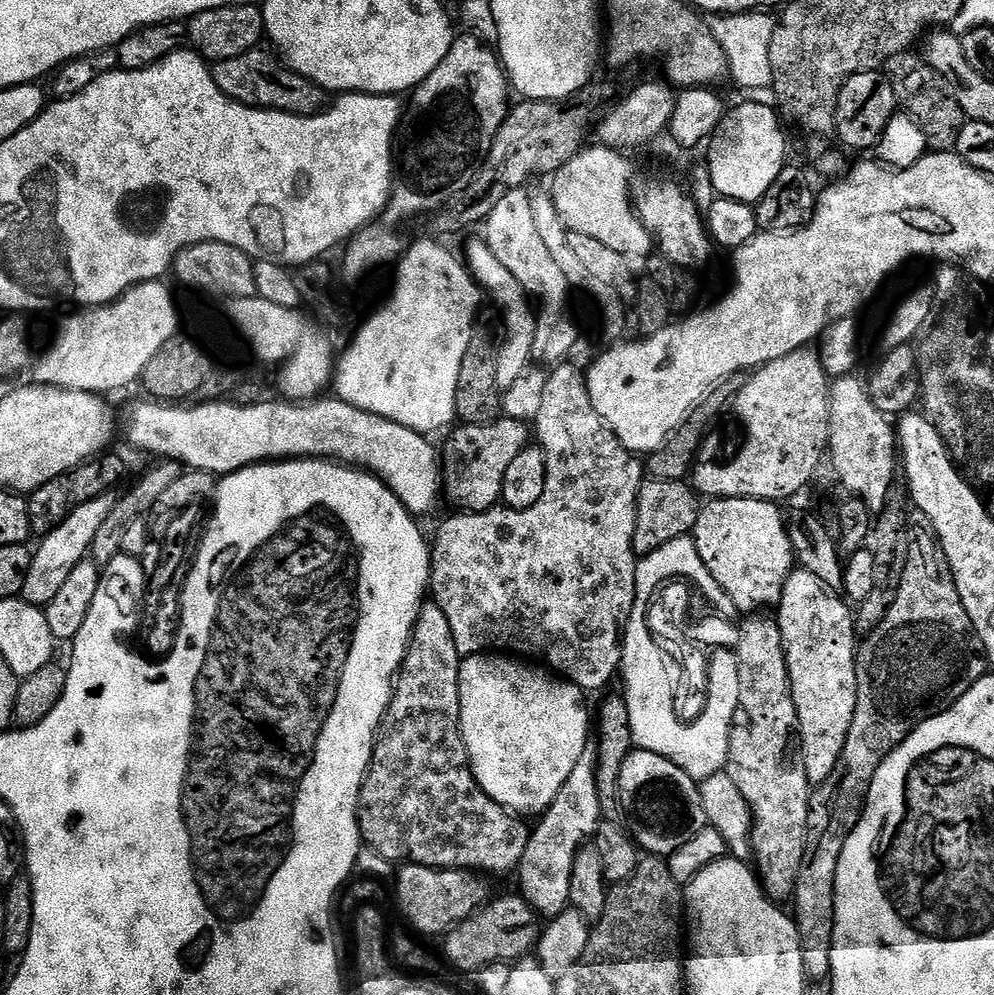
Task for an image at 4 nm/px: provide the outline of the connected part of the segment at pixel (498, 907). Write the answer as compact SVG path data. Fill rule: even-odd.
M519 894L495 900L485 904L470 919L462 921L443 937L444 952L454 967L476 974L491 964L523 960L535 949L542 931L541 917Z

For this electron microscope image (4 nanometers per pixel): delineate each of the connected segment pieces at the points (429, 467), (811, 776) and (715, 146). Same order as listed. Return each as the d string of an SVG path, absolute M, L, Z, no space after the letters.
M264 398L256 405L194 402L190 408L184 408L188 406L180 402L136 404L128 412L128 440L134 447L156 456L152 458L163 458L198 472L210 472L217 478L249 468L251 464L281 460L331 460L377 476L416 518L434 511L436 503L442 500L442 460L437 445L435 448L427 435L378 414L367 413L337 398L313 398L303 402L279 399Z
M793 570L788 573L780 595L780 613L774 616L780 625L788 663L800 758L804 761L808 783L813 786L826 782L838 764L842 746L846 746L846 734L850 734L854 720L858 635L853 609L847 606L837 593L818 582L814 574Z
M768 104L738 105L733 112L731 109L725 115L724 121L716 127L716 133L707 141L706 167L714 182L717 197L755 205L766 194L766 190L774 186L778 174L782 174L786 166L784 155L788 152L788 144L784 141L781 117L773 105L772 108Z

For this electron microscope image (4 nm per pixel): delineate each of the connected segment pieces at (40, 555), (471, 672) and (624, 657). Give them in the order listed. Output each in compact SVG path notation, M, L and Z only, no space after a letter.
M107 492L86 502L86 506L78 506L78 510L74 510L74 514L66 518L66 522L62 522L54 531L43 537L39 541L40 545L35 545L22 593L26 603L47 606L58 595L58 590L62 590L66 578L70 578L70 570L74 570L74 566L78 566L78 562L82 562L89 555L94 534L98 534L102 522L106 522L106 514L114 510L116 501L117 497L112 492Z
M511 655L463 657L460 661L460 729L480 789L513 813L543 813L554 802L558 790L562 790L562 782L570 778L570 770L574 770L582 750L589 747L590 716L588 720L584 699L586 693L577 684Z
M691 535L674 538L674 542L666 542L658 550L643 557L636 566L636 601L628 619L628 626L622 637L622 651L620 654L619 675L624 675L624 689L622 695L626 706L630 710L630 730L632 742L637 749L653 752L675 762L682 771L690 774L690 778L697 782L710 778L710 774L725 771L728 763L728 735L732 732L732 722L736 718L736 710L740 707L738 690L738 662L736 653L725 650L716 659L716 668L712 668L712 704L708 704L708 716L696 724L696 728L680 728L676 720L672 720L672 708L668 708L667 684L662 675L660 654L649 643L648 634L644 629L643 610L645 596L649 596L653 585L679 577L685 580L690 576L700 587L704 587L705 598L715 601L720 608L728 608L736 612L734 602L710 578L710 570L706 570L706 562L698 558L696 544Z

